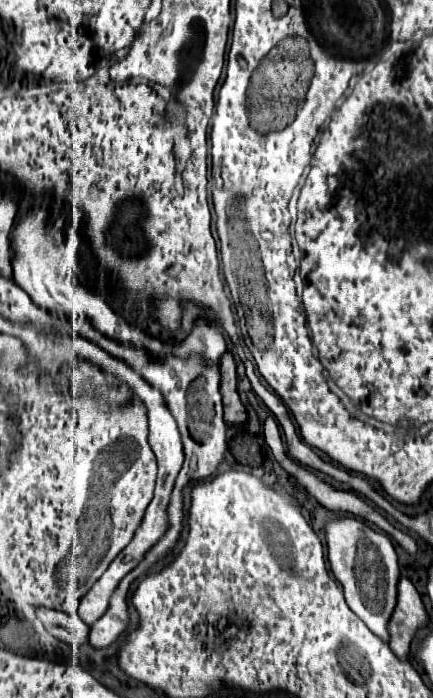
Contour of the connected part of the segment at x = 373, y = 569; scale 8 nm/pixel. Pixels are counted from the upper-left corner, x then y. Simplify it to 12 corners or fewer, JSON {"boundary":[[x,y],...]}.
{"boundary":[[360,519],[326,525],[348,607],[388,643],[398,557]]}

